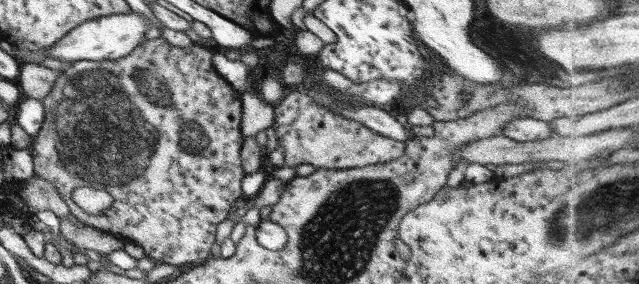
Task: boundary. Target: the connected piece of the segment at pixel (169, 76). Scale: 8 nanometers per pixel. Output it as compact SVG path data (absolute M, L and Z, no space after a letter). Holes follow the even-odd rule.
M162 36L155 39L144 40L143 43L134 49L127 57L112 61L80 61L70 65L68 70L61 73L54 83L54 89L43 99L44 111L46 113L42 128L32 138L32 154L34 157L34 170L36 177L52 183L70 211L78 220L86 226L92 226L108 233L120 236L124 241L140 244L146 256L149 256L159 263L164 262L170 265L184 265L194 261L205 261L211 254L216 243L216 225L228 218L230 211L234 210L234 203L238 198L243 199L242 180L245 171L242 165L241 149L245 140L241 132L242 105L241 95L226 82L212 66L213 54L201 45L194 43L188 48L180 48L171 45ZM159 90L168 93L168 101L172 105L156 105L157 97L154 95ZM179 133L184 133L184 151L180 146ZM78 187L98 187L99 190L106 190L113 197L113 204L98 215L89 214L72 199L72 192Z

